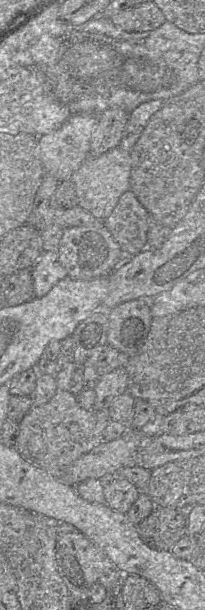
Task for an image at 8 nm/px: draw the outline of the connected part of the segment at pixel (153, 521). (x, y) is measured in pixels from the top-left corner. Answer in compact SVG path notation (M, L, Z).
M155 506L136 526L137 532L151 549L170 551L187 534L187 517L179 508Z

